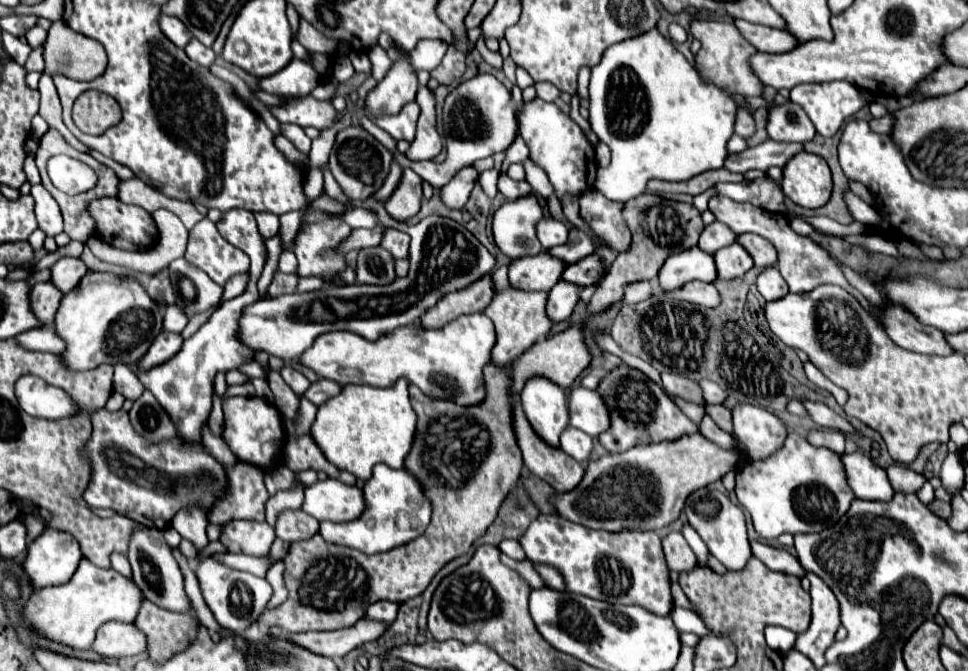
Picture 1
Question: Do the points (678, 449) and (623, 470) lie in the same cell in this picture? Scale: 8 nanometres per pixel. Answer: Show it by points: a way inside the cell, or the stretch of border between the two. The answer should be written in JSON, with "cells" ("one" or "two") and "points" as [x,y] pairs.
{"cells":"one","points":[[649,464]]}

